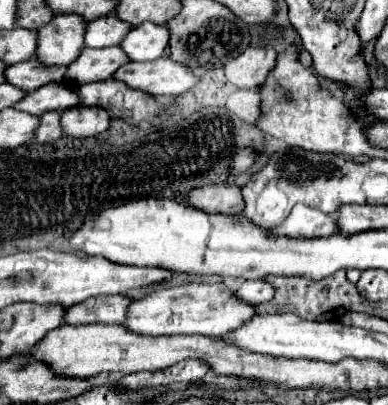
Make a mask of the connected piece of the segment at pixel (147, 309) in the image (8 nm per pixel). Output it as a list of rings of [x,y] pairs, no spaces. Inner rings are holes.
[[[188,283],[182,287],[156,289],[142,299],[136,299],[128,307],[124,327],[136,335],[162,337],[162,335],[222,335],[222,331],[230,331],[230,327],[238,327],[242,319],[250,319],[254,315],[254,307],[246,303],[238,303],[234,293],[222,283]]]

